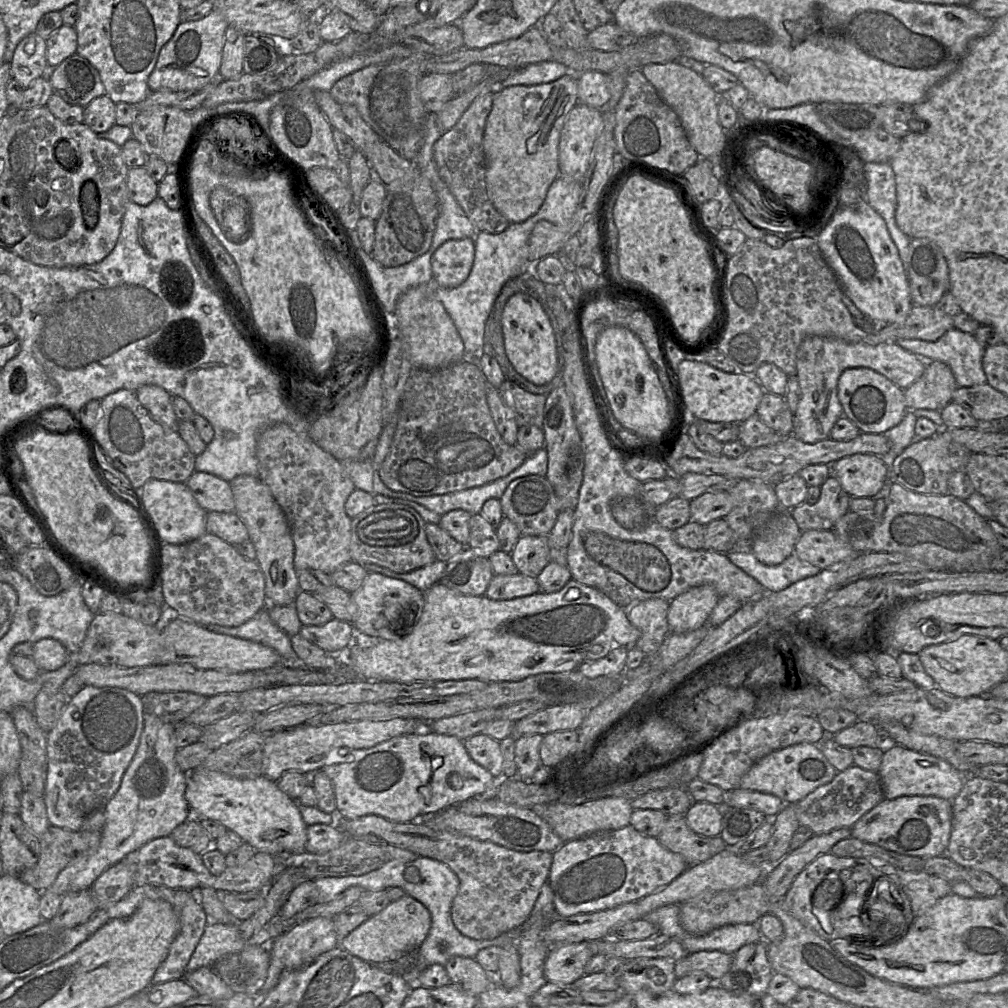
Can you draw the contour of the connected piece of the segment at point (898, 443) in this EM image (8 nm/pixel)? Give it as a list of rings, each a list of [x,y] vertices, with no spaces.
[[[908,411],[897,426],[883,433],[883,435],[885,435],[891,442],[890,450],[881,457],[887,466],[887,480],[882,490],[875,496],[875,498],[885,497],[887,499],[887,504],[891,485],[895,483],[893,462],[895,458],[916,439],[916,420],[917,417],[914,415],[913,411]]]

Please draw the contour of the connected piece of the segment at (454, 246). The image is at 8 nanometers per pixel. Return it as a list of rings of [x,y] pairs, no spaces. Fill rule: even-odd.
[[[452,239],[444,242],[431,257],[433,284],[455,288],[469,276],[474,261],[474,239]]]

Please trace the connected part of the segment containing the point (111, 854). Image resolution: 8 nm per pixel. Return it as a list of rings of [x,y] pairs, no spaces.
[[[151,711],[144,713],[144,729],[137,751],[125,771],[119,789],[103,809],[105,822],[101,839],[92,852],[73,861],[48,888],[63,896],[70,892],[88,890],[109,867],[149,841],[169,837],[173,830],[192,816],[185,799],[186,775],[175,760],[176,725],[162,721]]]

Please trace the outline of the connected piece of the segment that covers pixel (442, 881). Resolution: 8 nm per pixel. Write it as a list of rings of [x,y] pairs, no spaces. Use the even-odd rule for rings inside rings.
[[[418,857],[410,862],[392,860],[378,869],[358,876],[321,877],[314,880],[316,885],[316,904],[330,902],[337,895],[351,886],[359,886],[364,891],[379,891],[390,887],[401,888],[406,895],[413,897],[422,903],[431,914],[431,927],[427,937],[418,947],[417,962],[410,970],[404,971],[403,978],[409,984],[411,990],[420,987],[418,978],[423,970],[433,964],[444,966],[452,956],[463,956],[475,958],[476,954],[483,948],[499,946],[506,948],[512,944],[516,945],[516,933],[502,933],[496,938],[476,940],[464,936],[454,925],[451,917],[451,906],[453,899],[459,890],[459,878],[451,868],[443,862],[428,857]],[[446,943],[447,948],[442,951],[439,944]]]

